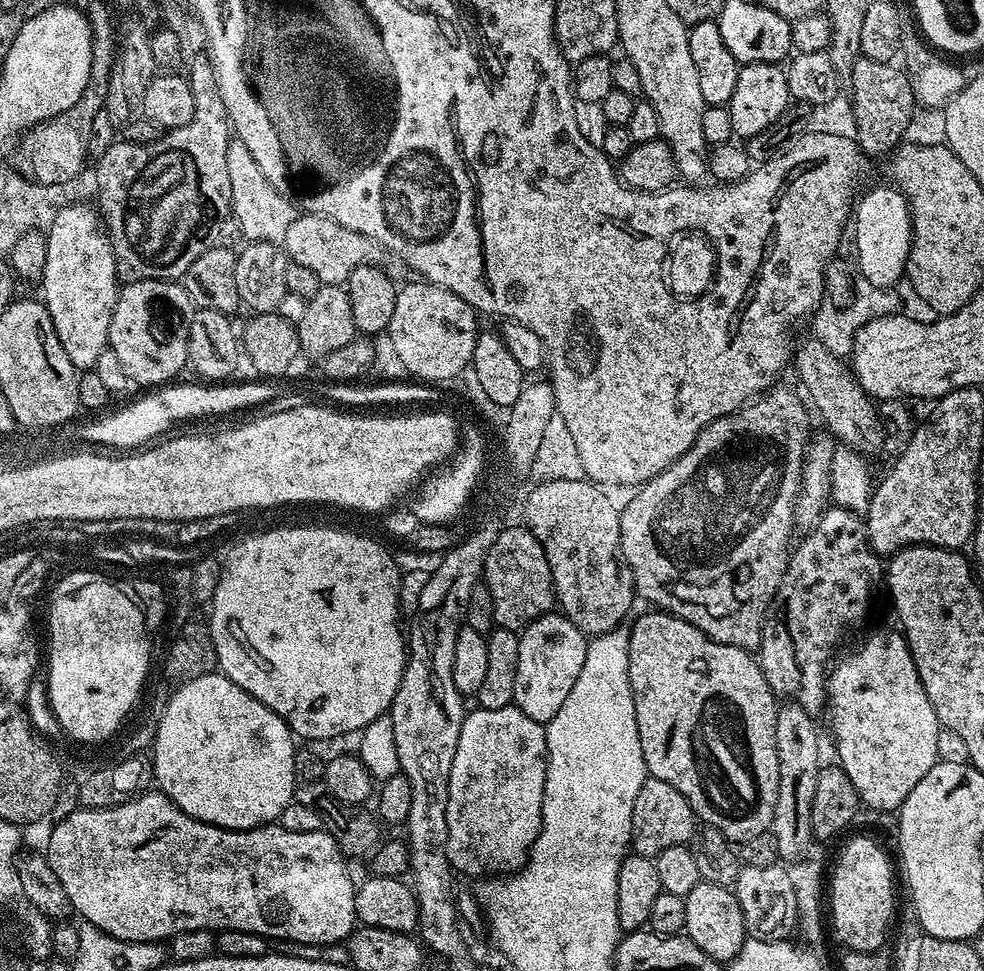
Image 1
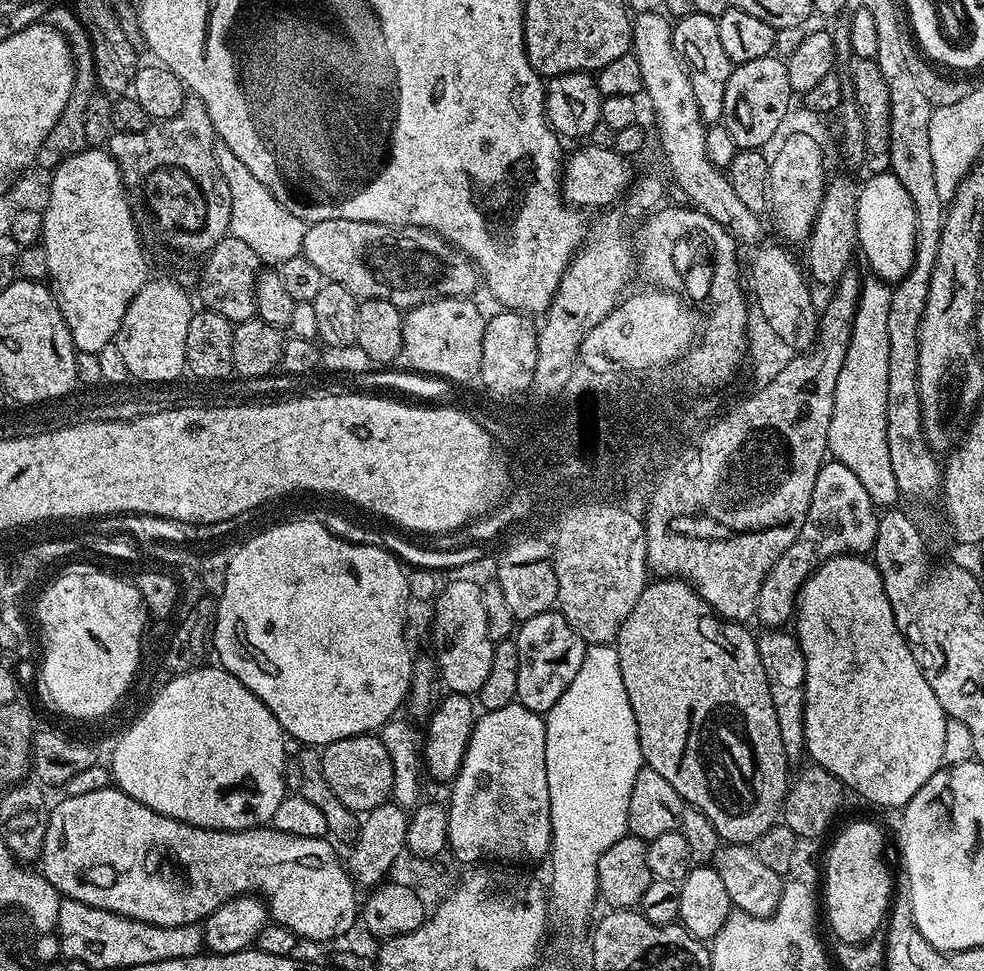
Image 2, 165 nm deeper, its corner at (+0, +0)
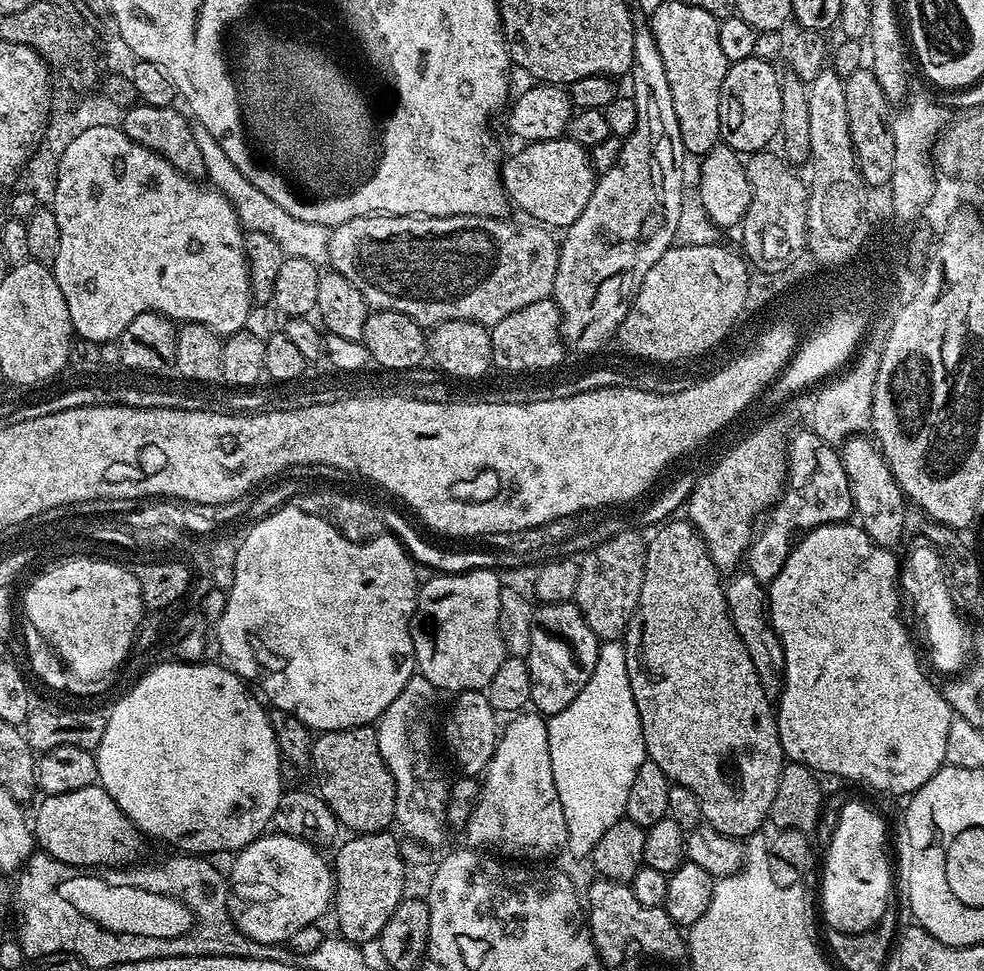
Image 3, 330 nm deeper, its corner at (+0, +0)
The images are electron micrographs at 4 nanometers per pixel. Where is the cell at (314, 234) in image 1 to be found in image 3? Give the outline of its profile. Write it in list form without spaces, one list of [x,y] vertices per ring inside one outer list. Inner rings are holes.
[[[359,216],[345,224],[337,224],[330,231],[330,246],[328,247],[328,264],[331,271],[342,274],[342,278],[350,278],[350,282],[354,282],[354,286],[358,286],[358,290],[362,290],[362,298],[366,298],[369,309],[385,312],[386,310],[394,310],[398,314],[406,314],[412,320],[416,320],[421,326],[435,326],[437,324],[445,324],[451,320],[469,320],[475,324],[491,326],[502,322],[502,318],[506,318],[506,314],[514,314],[514,310],[522,310],[522,306],[530,306],[530,302],[538,302],[539,300],[547,300],[552,295],[552,287],[554,286],[554,278],[558,270],[558,258],[560,257],[560,244],[558,243],[551,231],[547,227],[541,226],[535,222],[524,222],[528,224],[507,224],[507,219],[499,216]]]

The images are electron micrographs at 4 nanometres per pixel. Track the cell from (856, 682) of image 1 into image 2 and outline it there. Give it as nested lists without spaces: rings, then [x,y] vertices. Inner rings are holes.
[[[860,554],[851,556],[835,556],[833,560],[821,564],[811,576],[808,577],[804,587],[800,589],[798,607],[794,613],[794,635],[800,641],[800,649],[806,658],[806,682],[804,683],[804,746],[807,755],[812,755],[813,765],[826,769],[834,774],[844,785],[845,789],[857,792],[864,800],[872,804],[881,804],[884,808],[903,809],[904,805],[926,786],[926,782],[936,772],[939,772],[944,759],[942,758],[942,745],[946,738],[946,722],[938,698],[934,698],[934,690],[930,690],[930,682],[922,674],[918,662],[914,662],[912,648],[908,640],[898,630],[898,622],[894,618],[894,610],[890,606],[890,598],[886,598],[884,583],[880,572],[871,559]]]

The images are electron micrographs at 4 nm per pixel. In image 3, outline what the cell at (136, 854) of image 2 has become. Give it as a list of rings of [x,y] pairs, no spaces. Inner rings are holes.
[[[99,786],[44,796],[34,820],[35,843],[58,862],[81,870],[97,866],[128,866],[140,852],[142,833]]]

